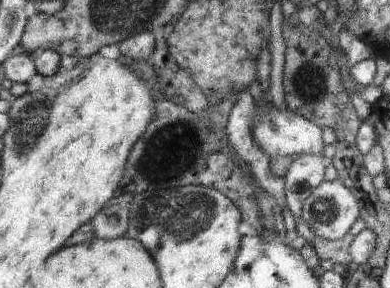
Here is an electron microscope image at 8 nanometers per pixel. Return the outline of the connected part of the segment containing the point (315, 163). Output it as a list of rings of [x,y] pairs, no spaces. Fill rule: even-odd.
[[[302,154],[290,164],[283,178],[286,203],[295,219],[302,218],[304,200],[324,181],[324,169],[328,164],[326,157],[316,154]]]

